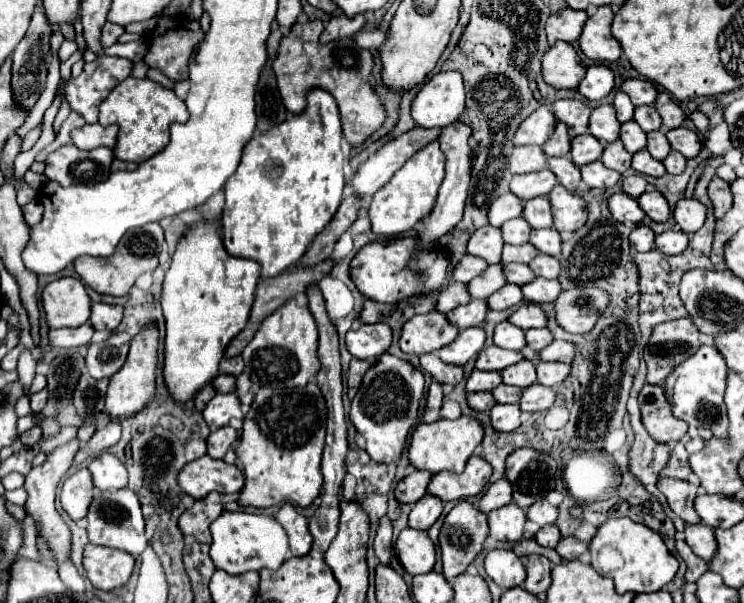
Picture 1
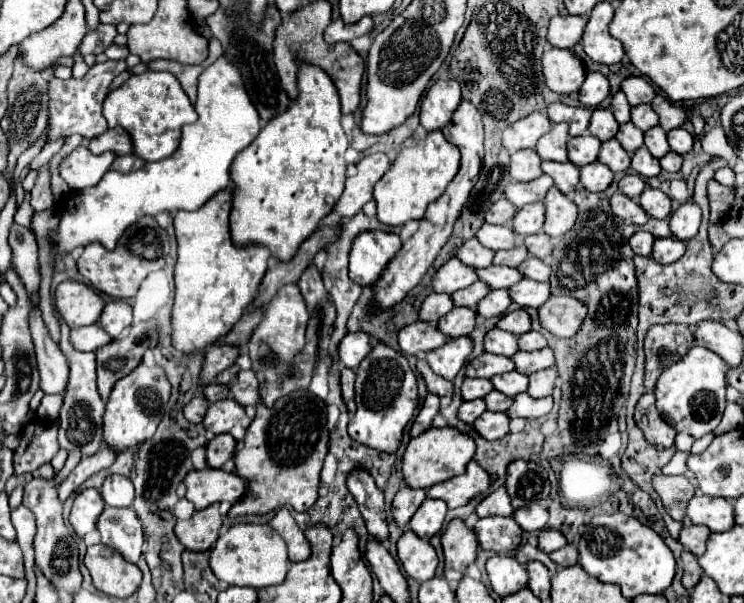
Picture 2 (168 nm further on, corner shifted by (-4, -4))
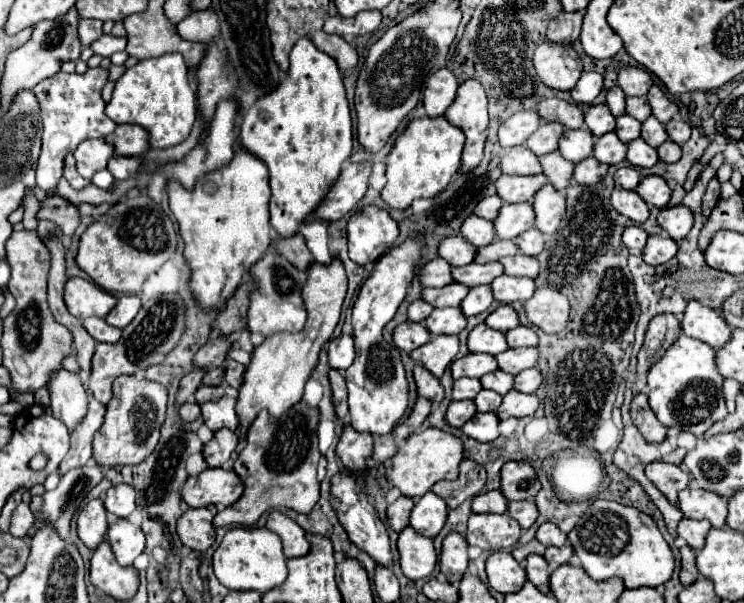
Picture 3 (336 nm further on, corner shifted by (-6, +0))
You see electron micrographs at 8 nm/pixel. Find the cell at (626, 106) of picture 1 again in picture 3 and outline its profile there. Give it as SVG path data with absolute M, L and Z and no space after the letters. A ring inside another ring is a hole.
M613 86L607 92L607 106L611 108L613 116L623 116L625 114L625 92L619 86Z

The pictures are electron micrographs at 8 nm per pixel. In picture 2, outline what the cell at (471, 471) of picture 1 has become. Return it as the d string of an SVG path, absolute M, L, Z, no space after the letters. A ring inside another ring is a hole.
M471 460L467 464L465 474L431 486L427 496L441 498L447 502L449 508L457 508L465 506L471 498L483 494L487 488L489 488L489 474L475 460Z

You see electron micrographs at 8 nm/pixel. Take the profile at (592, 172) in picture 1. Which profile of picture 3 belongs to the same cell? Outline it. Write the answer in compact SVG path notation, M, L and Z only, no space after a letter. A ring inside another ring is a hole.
M589 156L583 162L575 164L575 180L581 186L593 186L607 176L607 170L609 170L607 164L601 164L593 156Z

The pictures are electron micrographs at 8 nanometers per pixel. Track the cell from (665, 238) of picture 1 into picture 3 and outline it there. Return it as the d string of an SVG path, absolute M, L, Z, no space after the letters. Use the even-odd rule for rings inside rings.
M659 234L659 236L649 236L647 240L647 246L643 250L643 260L647 264L653 264L653 266L659 266L659 264L665 264L669 262L679 250L679 244L677 240L669 238L667 234Z

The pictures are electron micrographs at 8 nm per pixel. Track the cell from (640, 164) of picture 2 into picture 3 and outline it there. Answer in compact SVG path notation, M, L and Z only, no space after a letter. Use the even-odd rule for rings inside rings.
M637 138L635 142L627 144L627 162L631 166L639 166L639 168L653 168L657 164L659 156L657 150L651 148L643 138Z

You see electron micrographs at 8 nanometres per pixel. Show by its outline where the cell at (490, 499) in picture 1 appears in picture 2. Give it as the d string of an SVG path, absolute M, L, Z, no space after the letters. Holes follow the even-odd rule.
M497 488L493 494L489 494L485 500L481 500L475 508L475 514L479 518L485 518L485 516L511 516L513 508L511 508L511 498L509 498L507 490Z

